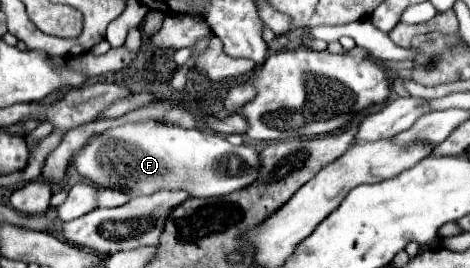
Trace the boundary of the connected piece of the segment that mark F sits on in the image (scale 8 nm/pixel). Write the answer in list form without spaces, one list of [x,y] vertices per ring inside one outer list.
[[[156,121],[126,123],[94,135],[74,157],[88,183],[150,195],[158,189],[182,189],[194,197],[220,197],[250,187],[260,175],[260,153],[250,145],[234,147],[218,133],[182,129]]]

